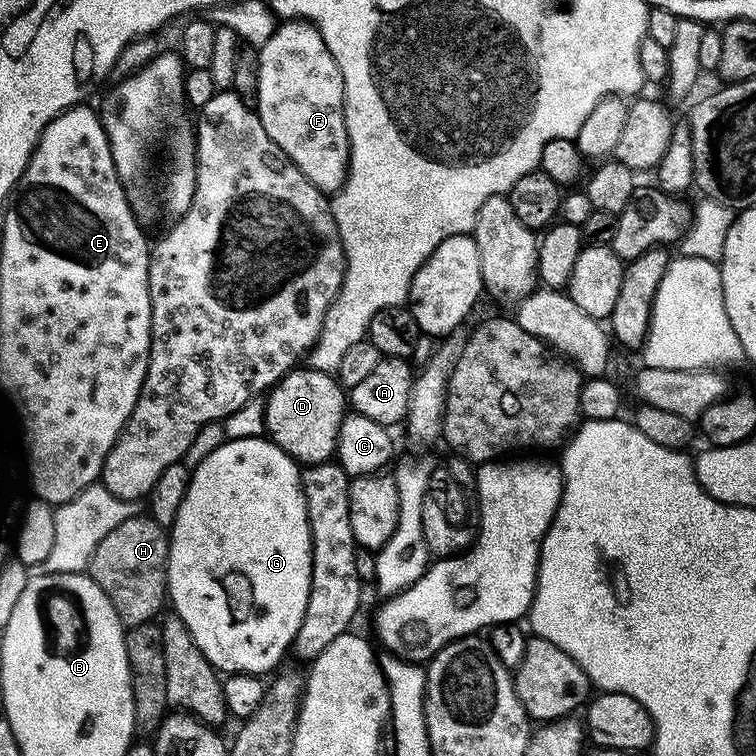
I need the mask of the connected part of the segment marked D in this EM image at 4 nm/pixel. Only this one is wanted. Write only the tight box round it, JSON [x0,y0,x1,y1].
[264,366,346,465]

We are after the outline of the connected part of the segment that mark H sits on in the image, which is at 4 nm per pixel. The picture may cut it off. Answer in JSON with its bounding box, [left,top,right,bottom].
[87,514,169,629]

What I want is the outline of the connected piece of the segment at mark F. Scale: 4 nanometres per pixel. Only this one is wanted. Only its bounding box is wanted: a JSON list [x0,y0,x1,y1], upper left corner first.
[254,20,348,194]

